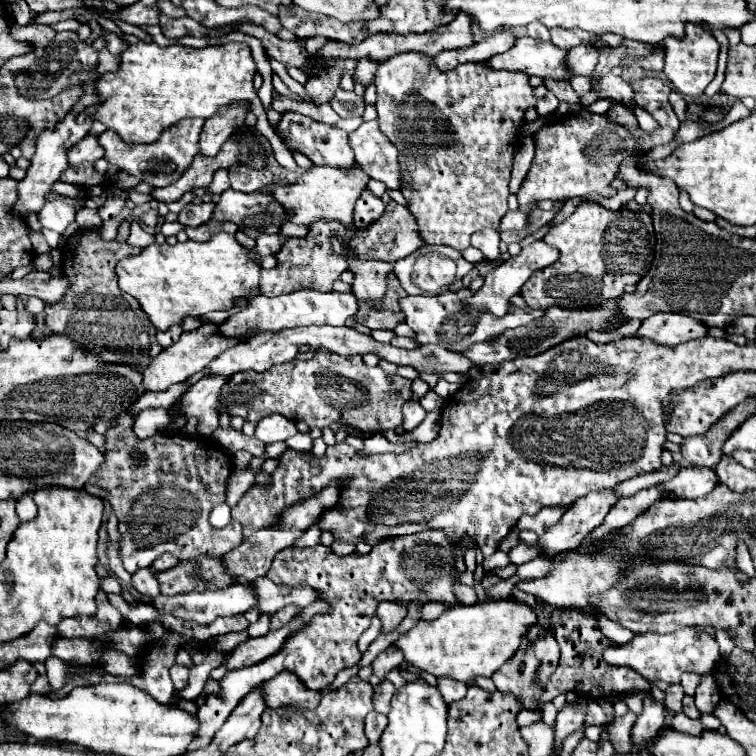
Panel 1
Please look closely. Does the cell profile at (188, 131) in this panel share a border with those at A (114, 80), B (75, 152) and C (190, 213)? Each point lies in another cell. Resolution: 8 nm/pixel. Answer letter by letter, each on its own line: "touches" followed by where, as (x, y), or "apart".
A: touches (157, 137)
B: touches (101, 145)
C: apart

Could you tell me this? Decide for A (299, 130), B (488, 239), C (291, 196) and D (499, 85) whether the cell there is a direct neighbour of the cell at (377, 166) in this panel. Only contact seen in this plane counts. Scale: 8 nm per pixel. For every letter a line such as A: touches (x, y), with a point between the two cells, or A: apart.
A: touches (351, 149)
B: apart
C: touches (363, 170)
D: touches (397, 150)

